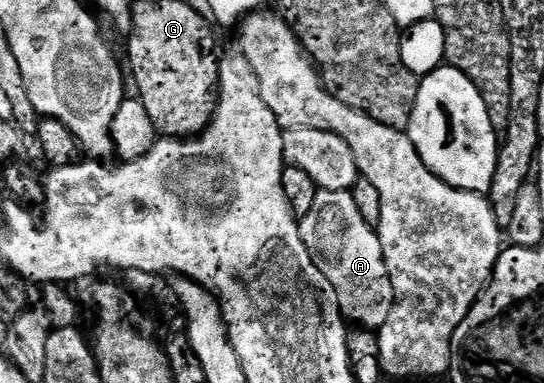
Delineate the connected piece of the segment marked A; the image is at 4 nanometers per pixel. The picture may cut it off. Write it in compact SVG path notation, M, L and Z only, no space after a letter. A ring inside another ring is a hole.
M318 190L311 213L300 216L299 222L303 245L307 245L323 277L331 281L346 320L353 322L354 319L365 327L380 329L393 308L393 286L383 257L383 245L374 224L363 221L353 192Z

